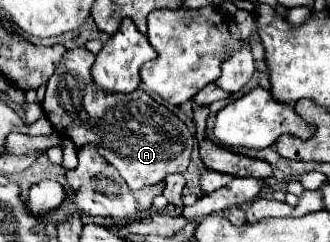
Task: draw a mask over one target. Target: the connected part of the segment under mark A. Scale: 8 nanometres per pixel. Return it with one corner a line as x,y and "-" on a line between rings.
87,48
67,50
49,78
41,106
55,132
71,138
79,148
95,144
99,154
121,172
131,190
157,184
169,174
185,172
193,148
189,128
141,88
131,94
107,94
99,90
91,78
93,62
95,56

